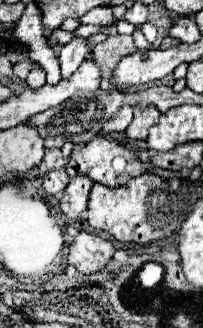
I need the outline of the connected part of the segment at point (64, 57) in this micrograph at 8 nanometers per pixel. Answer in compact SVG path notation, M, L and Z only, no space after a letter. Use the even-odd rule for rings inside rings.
M76 36L76 38L72 38L68 44L64 44L62 50L60 50L62 78L68 78L70 74L74 74L74 72L78 70L78 66L82 64L82 60L86 60L88 52L90 52L88 38Z

